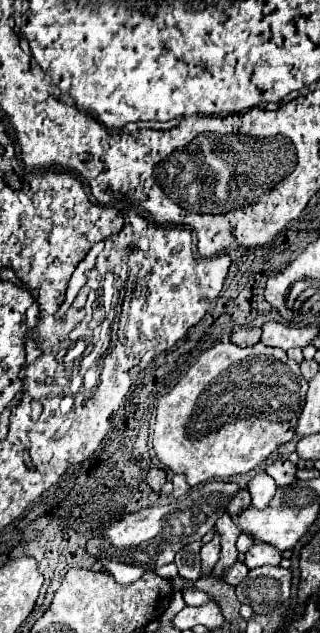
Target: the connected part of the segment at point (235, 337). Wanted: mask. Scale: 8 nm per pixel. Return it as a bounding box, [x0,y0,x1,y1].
[232,328,262,346]

